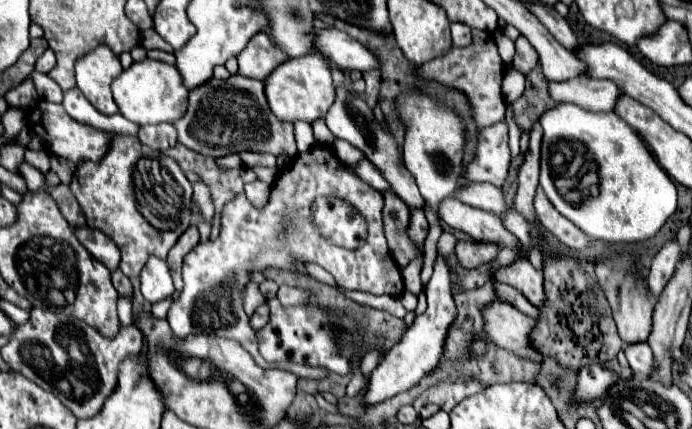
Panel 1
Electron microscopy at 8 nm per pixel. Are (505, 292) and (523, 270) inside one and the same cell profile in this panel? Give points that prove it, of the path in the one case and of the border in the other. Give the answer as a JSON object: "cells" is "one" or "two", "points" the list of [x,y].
{"cells":"two","points":[[495,276],[495,280],[513,286],[533,306],[540,309]]}

